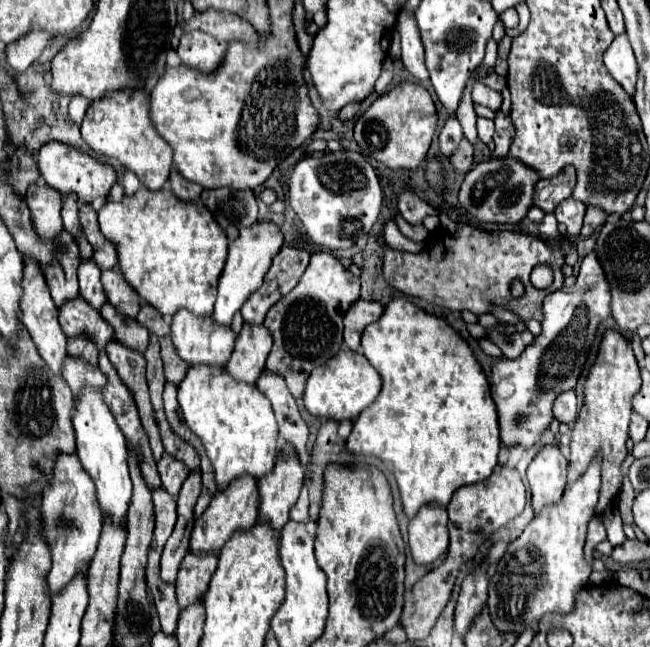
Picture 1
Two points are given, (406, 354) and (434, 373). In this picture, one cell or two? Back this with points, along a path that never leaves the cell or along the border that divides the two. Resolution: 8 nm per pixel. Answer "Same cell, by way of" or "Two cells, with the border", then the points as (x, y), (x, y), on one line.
Same cell, by way of (421, 359)

